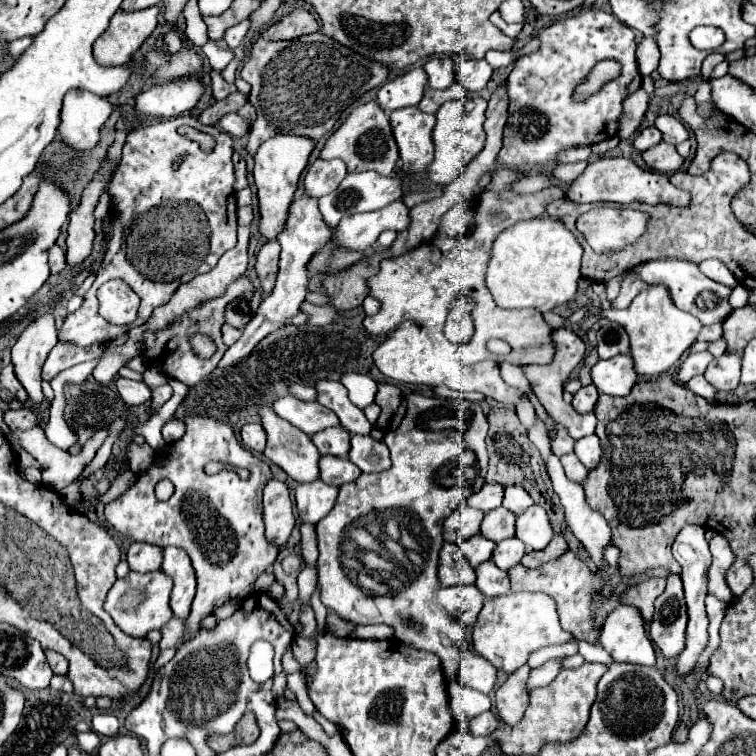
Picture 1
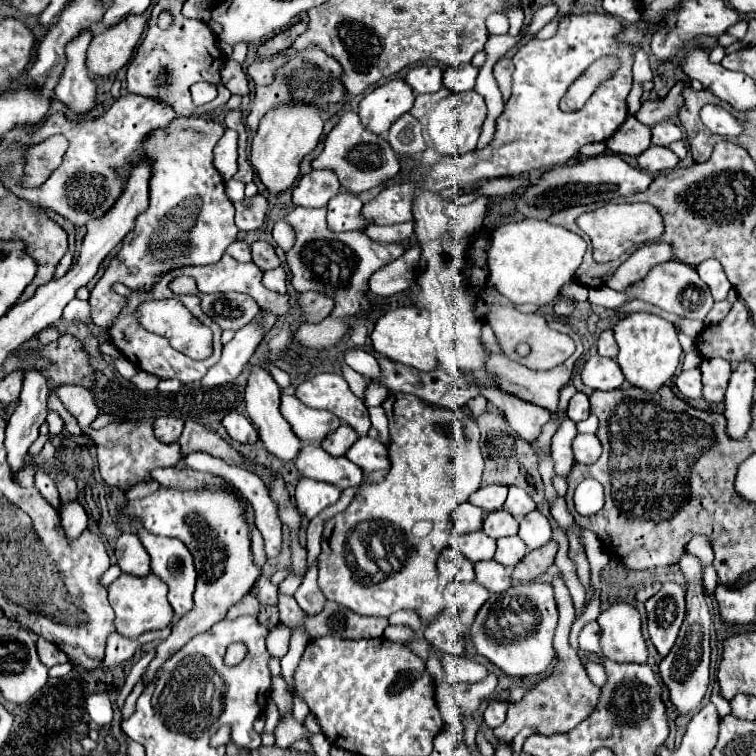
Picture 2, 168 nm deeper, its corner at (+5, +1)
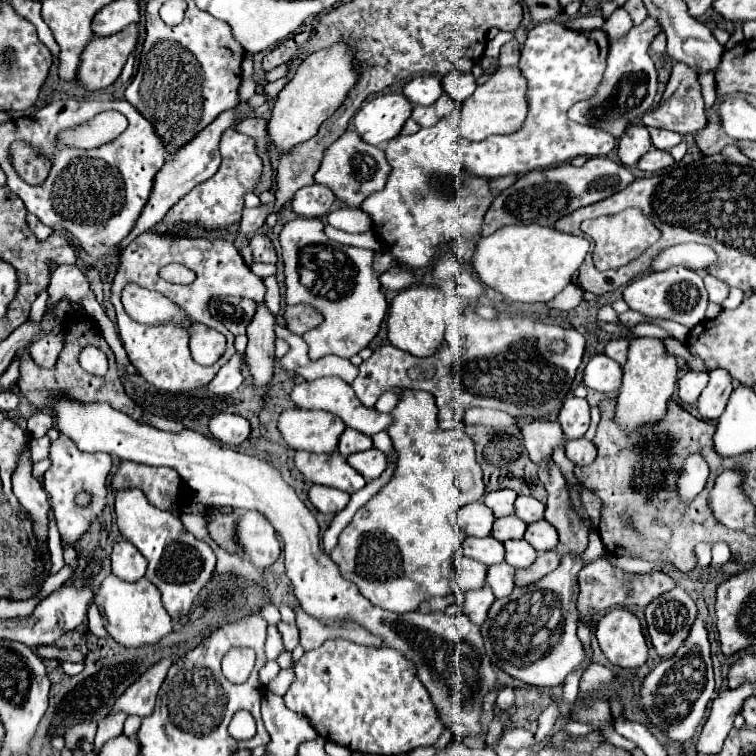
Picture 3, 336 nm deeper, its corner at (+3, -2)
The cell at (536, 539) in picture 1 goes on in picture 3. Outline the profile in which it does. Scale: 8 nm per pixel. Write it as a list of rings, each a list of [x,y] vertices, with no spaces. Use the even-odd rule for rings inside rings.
[[[539,520],[539,522],[531,522],[525,530],[525,540],[537,550],[537,552],[545,552],[545,550],[553,550],[557,546],[557,530],[547,522],[547,520]]]

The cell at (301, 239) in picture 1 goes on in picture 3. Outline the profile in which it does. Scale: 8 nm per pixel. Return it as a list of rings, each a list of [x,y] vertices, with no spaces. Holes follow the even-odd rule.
[[[237,352],[231,356],[231,360],[215,374],[215,378],[207,384],[207,390],[219,396],[227,396],[233,390],[237,390],[243,384],[243,374],[241,374],[241,362],[243,362],[243,354]]]

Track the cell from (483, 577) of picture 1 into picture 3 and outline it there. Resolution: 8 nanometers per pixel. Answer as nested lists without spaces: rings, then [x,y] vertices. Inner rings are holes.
[[[507,562],[493,564],[493,566],[487,568],[487,586],[493,590],[493,594],[497,598],[509,596],[511,590],[515,588],[513,576],[515,576],[515,568],[509,566]]]

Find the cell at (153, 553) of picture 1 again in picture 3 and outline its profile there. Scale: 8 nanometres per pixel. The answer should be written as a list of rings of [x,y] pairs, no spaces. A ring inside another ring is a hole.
[[[121,540],[113,546],[111,564],[113,564],[113,574],[127,582],[139,580],[147,572],[145,556],[127,540]]]

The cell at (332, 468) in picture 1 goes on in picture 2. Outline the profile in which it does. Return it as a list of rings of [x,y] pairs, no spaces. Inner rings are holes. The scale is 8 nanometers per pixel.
[[[319,445],[301,447],[299,455],[295,457],[295,467],[303,477],[315,481],[327,481],[339,489],[355,487],[363,479],[363,471],[355,463],[351,463],[347,457],[333,457]],[[331,477],[339,477],[339,479],[331,479]]]

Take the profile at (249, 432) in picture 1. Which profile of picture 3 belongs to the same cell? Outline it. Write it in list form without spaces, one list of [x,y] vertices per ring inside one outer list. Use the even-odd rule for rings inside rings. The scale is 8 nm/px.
[[[217,414],[209,420],[209,430],[219,442],[227,446],[239,446],[249,438],[251,424],[247,418],[237,414]]]

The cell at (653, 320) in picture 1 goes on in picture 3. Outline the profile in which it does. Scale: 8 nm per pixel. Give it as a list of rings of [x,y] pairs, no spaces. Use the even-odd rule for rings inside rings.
[[[629,338],[629,354],[623,366],[623,384],[617,396],[617,422],[625,432],[657,424],[677,384],[677,356],[667,352],[659,338]]]

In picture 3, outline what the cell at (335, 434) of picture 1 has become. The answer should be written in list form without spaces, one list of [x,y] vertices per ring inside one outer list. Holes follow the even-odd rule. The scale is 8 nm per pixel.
[[[345,428],[345,432],[343,432],[341,438],[339,438],[337,450],[339,450],[341,456],[349,456],[349,454],[353,454],[353,452],[369,450],[371,446],[373,446],[373,442],[371,442],[369,436],[361,434],[361,432],[353,430],[353,428]]]

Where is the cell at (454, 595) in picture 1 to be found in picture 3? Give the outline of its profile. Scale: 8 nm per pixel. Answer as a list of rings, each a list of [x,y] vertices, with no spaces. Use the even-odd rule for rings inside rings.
[[[483,586],[481,590],[469,590],[459,594],[459,602],[463,604],[463,612],[469,616],[473,624],[481,624],[485,620],[485,614],[489,606],[493,604],[495,594],[489,586]]]

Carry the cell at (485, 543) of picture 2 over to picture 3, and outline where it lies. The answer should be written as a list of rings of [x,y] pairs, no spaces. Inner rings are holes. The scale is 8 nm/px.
[[[485,536],[485,538],[465,538],[461,544],[461,552],[485,566],[491,564],[499,564],[505,558],[505,550],[503,544],[497,542],[493,536]]]

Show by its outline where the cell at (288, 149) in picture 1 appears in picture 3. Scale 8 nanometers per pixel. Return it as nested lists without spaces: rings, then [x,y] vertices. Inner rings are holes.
[[[343,42],[307,56],[289,84],[279,92],[271,110],[271,118],[267,122],[271,148],[279,156],[287,156],[297,144],[313,138],[319,132],[319,126],[341,106],[349,88],[355,84],[355,76],[357,68],[351,62],[351,50]]]

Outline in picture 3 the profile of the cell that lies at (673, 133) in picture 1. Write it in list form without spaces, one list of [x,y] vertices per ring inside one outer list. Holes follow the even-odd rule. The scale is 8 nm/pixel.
[[[649,128],[651,132],[651,142],[655,148],[661,148],[661,150],[671,150],[675,144],[679,144],[683,140],[681,134],[675,134],[675,132],[669,132],[669,130],[659,130],[659,128]]]

